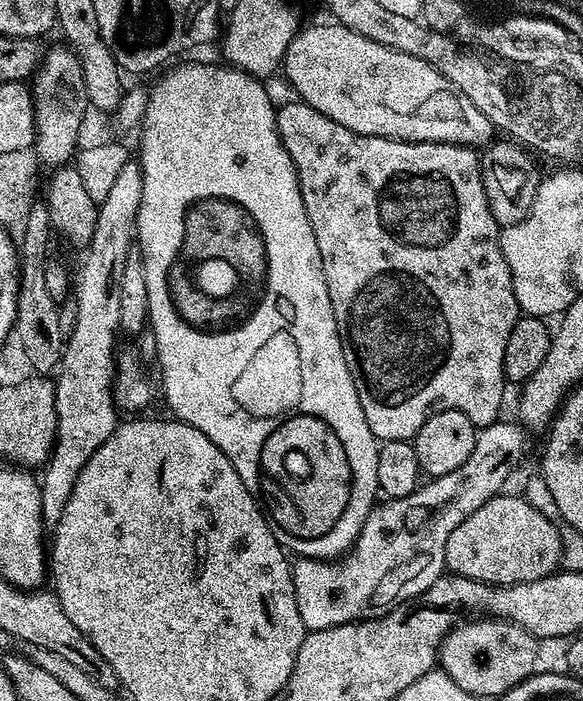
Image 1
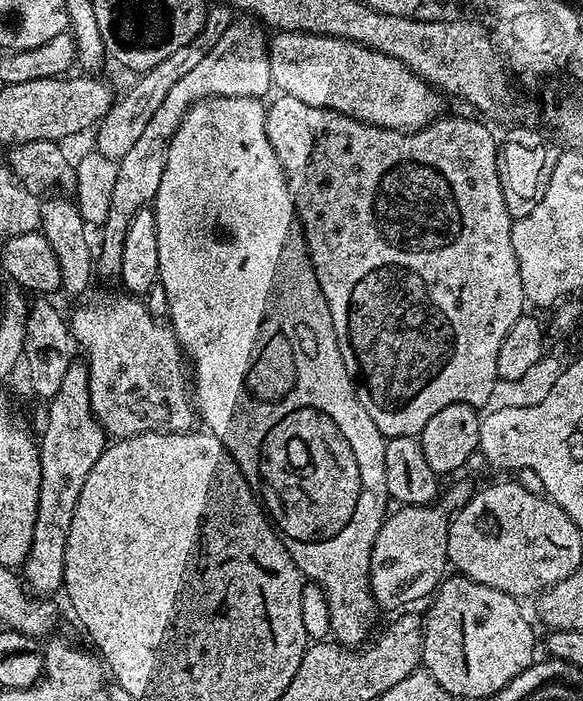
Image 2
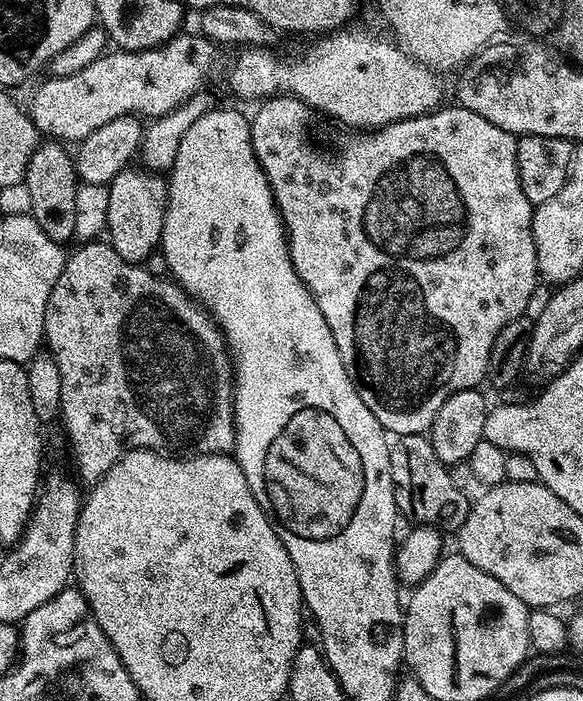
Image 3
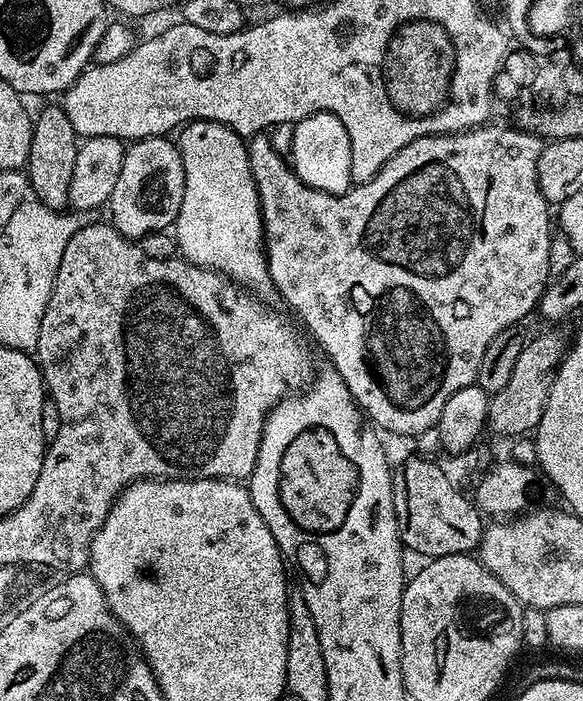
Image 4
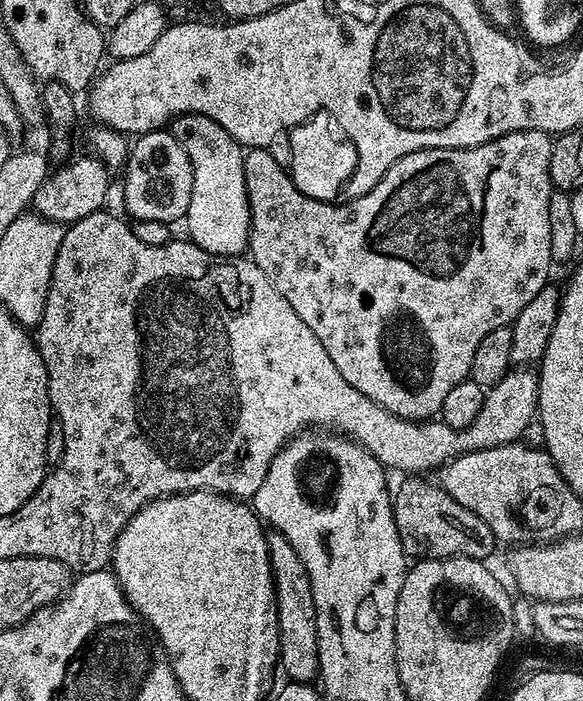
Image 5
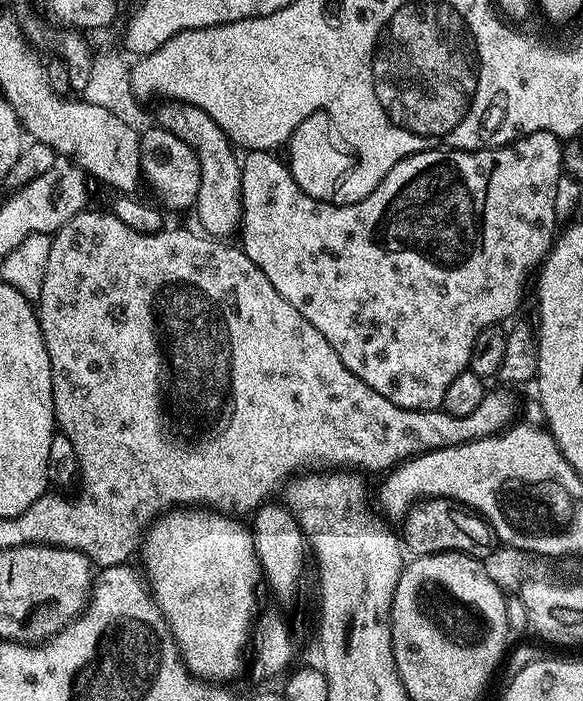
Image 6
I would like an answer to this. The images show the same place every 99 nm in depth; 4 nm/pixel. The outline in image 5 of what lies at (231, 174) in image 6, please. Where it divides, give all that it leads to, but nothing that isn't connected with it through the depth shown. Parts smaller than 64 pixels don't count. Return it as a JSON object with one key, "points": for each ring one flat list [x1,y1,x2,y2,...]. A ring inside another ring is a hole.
{"points":[[190,112,171,121,170,131,190,158,194,186,186,217,187,235,193,244,206,250,209,256,231,258,249,247,252,215,248,209,248,191,244,181,245,149,218,122]]}

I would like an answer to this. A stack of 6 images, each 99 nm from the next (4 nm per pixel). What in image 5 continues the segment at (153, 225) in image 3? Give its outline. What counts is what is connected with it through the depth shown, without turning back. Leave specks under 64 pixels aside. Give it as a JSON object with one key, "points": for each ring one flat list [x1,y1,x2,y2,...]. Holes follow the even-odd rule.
{"points":[[168,130,146,132,135,137,128,150,124,175,124,208,133,221,166,222,175,225,188,215,194,174,186,150]]}

